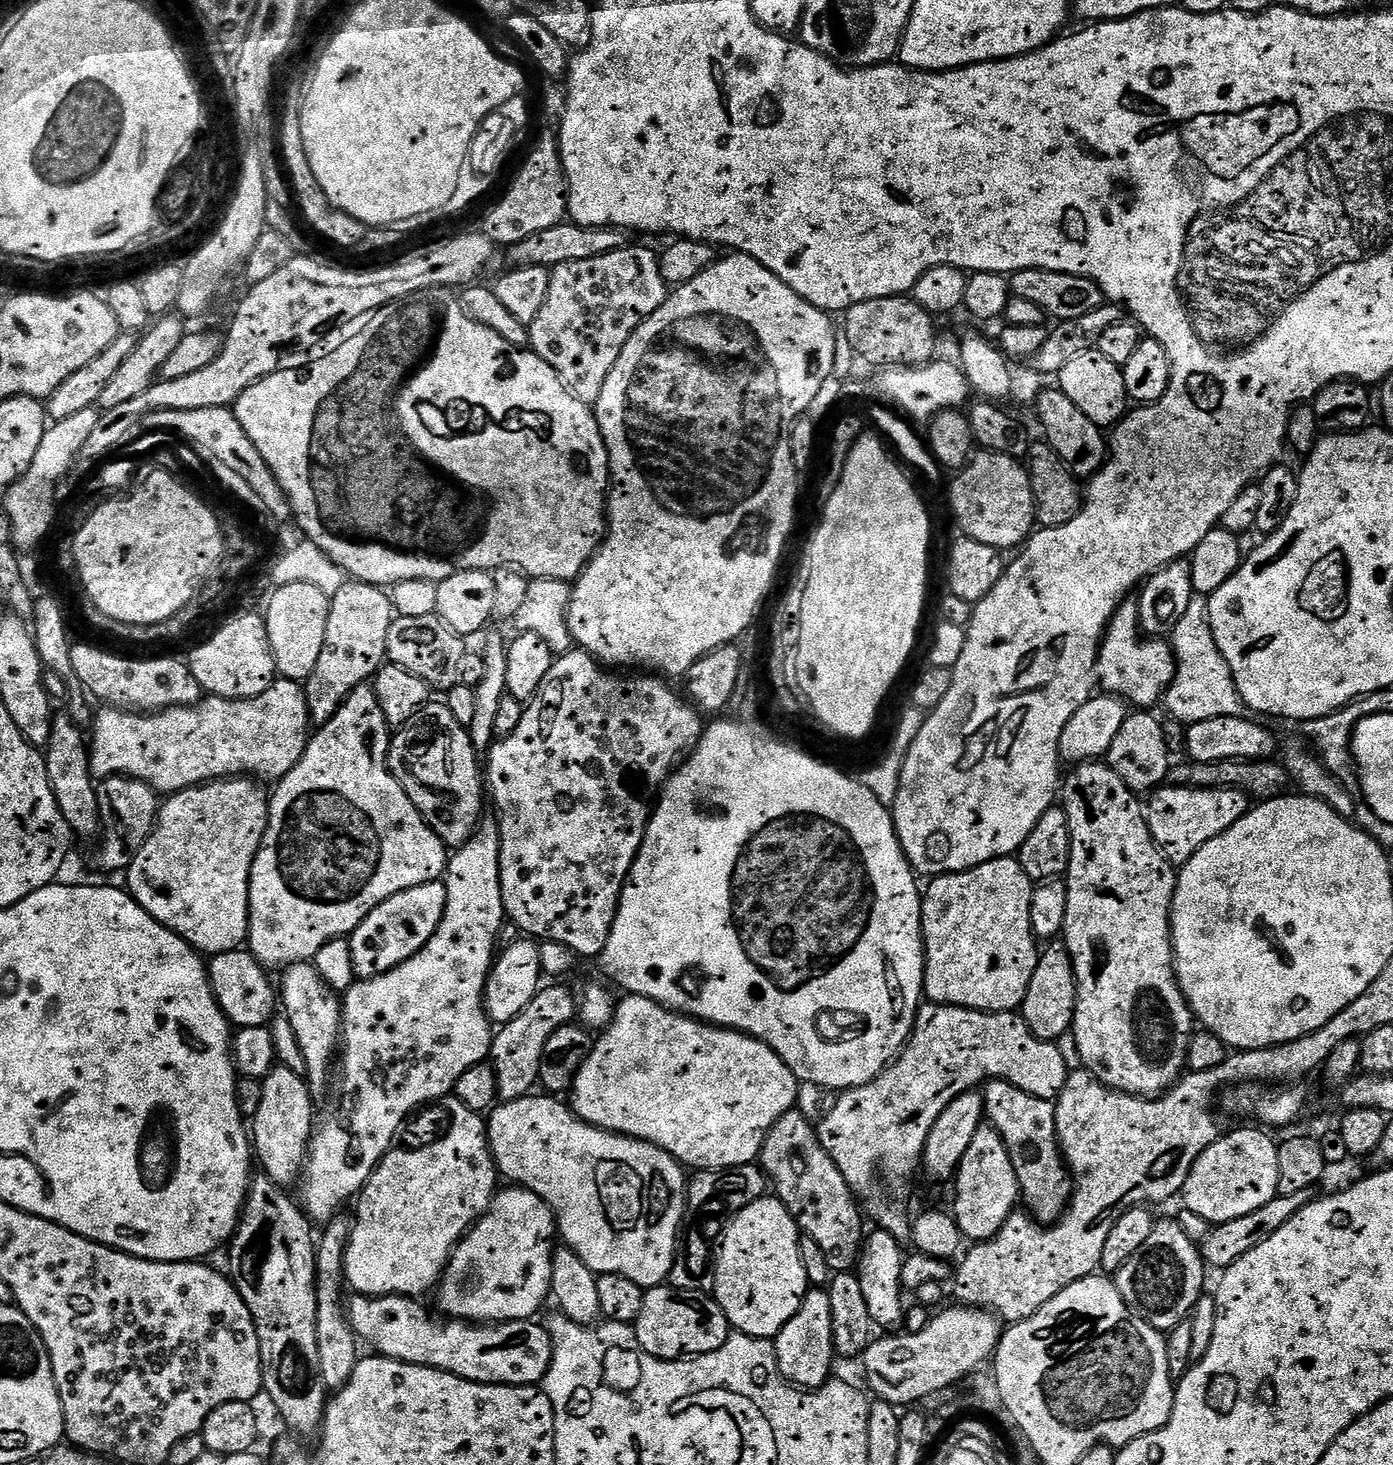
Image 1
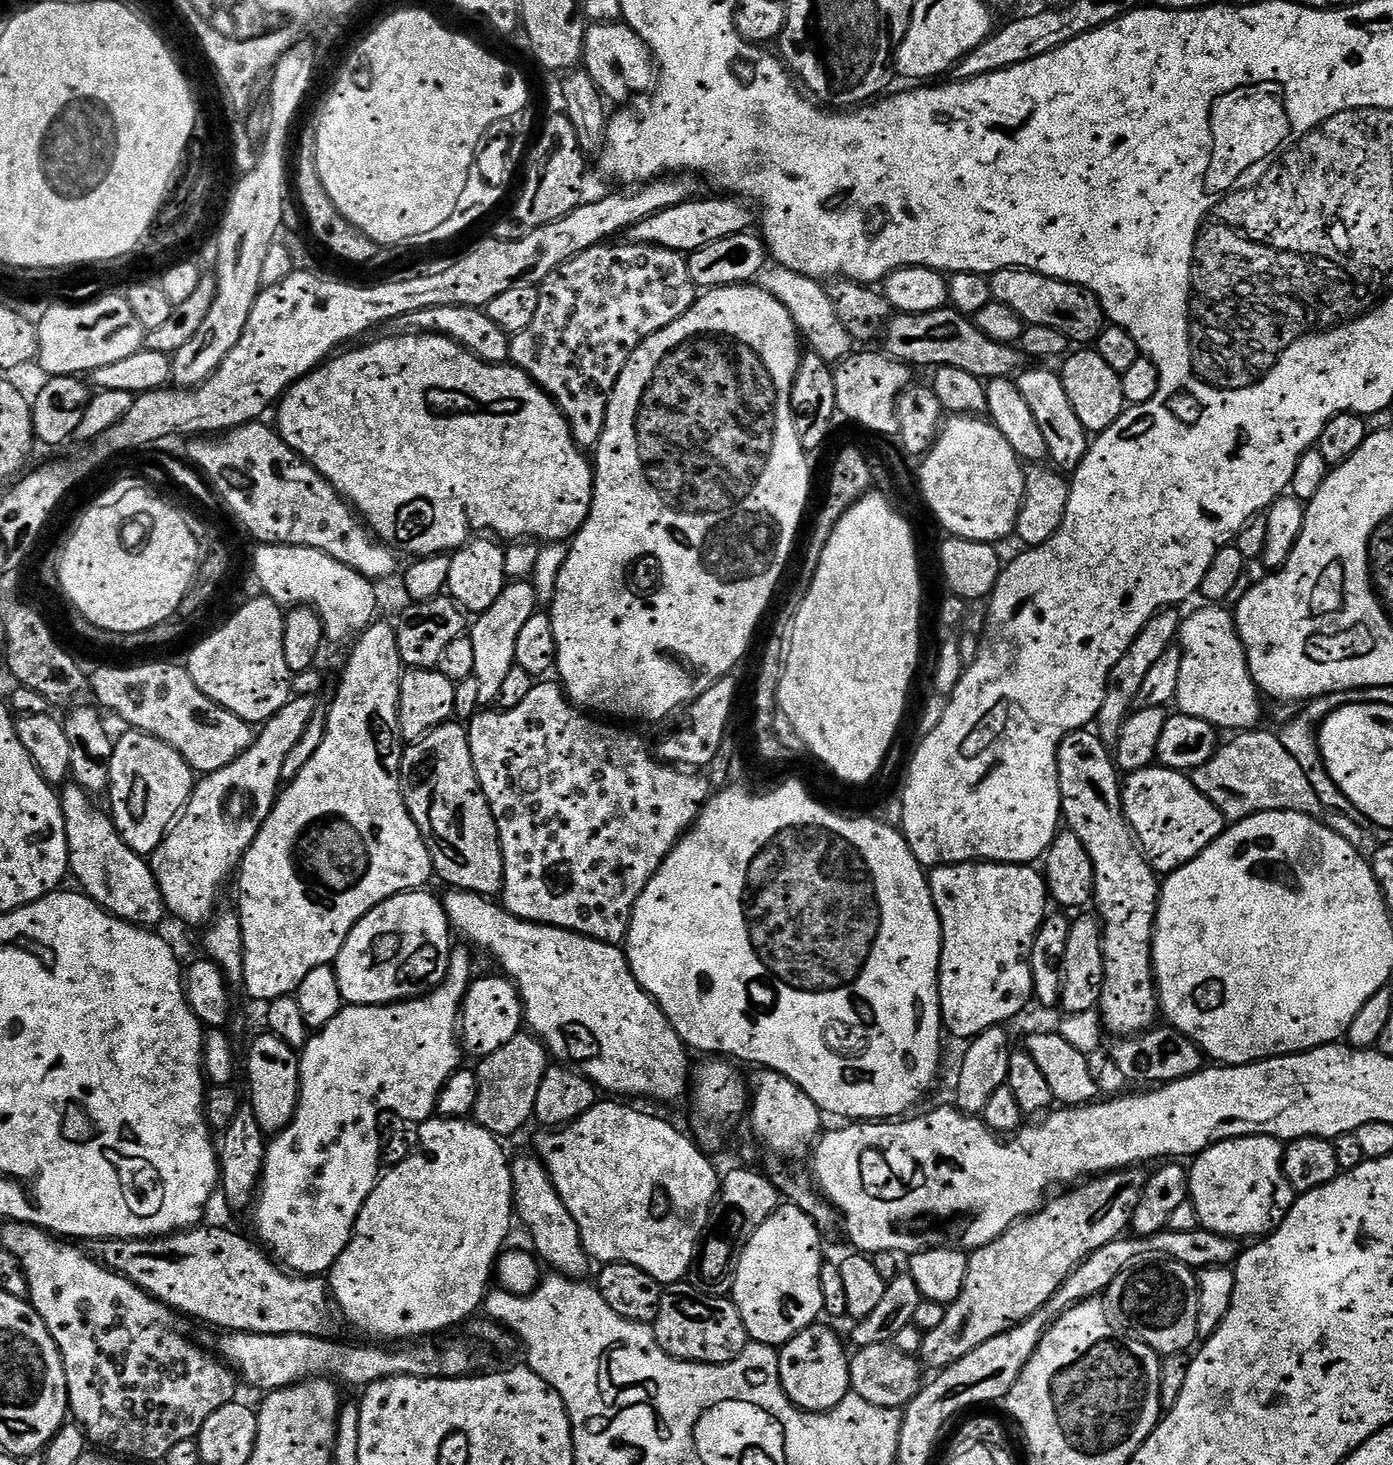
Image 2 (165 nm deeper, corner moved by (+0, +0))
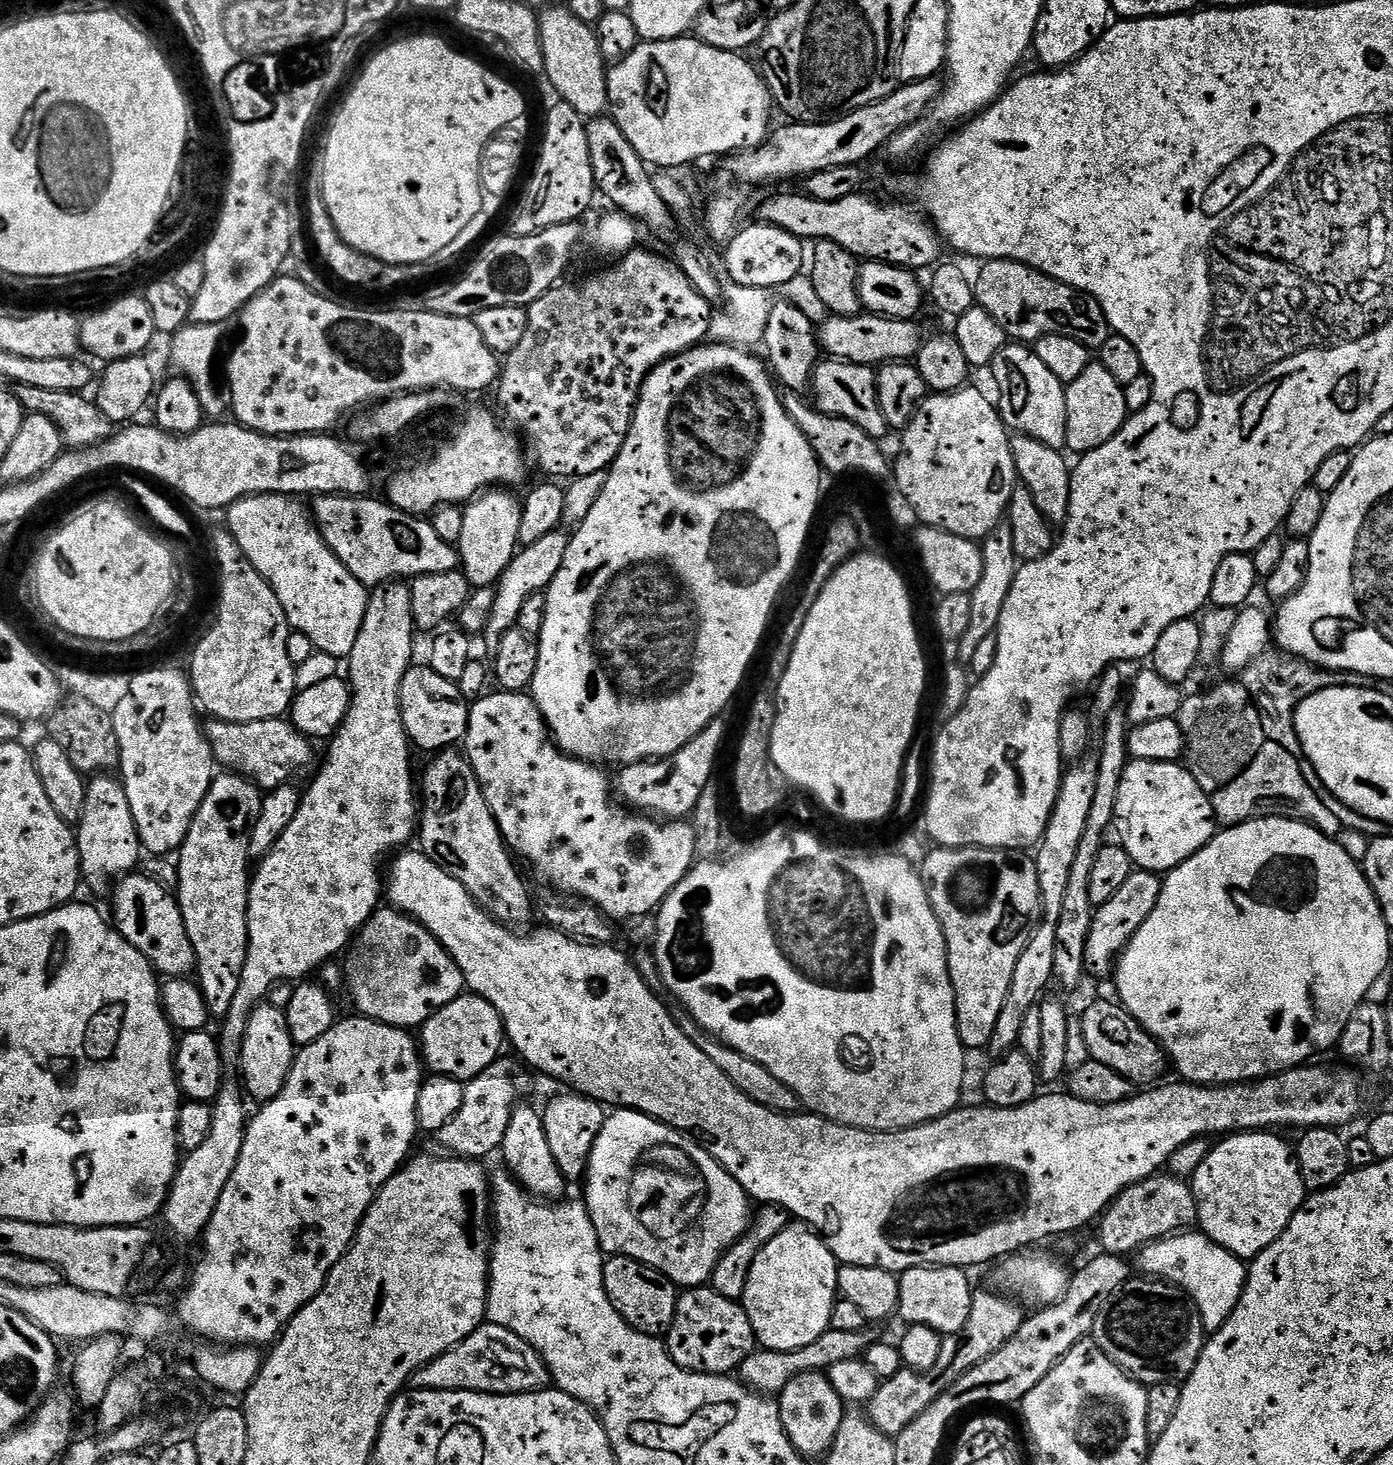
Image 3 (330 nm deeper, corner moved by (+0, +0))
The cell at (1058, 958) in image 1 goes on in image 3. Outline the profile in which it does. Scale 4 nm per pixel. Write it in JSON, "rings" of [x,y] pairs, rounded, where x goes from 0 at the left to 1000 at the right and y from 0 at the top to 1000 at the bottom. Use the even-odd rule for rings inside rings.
{"rings":[[[813,594],[811,599],[808,599],[805,608],[803,608],[803,610],[797,613],[797,616],[789,618],[785,622],[778,652],[778,660],[782,667],[788,666],[788,668],[793,669],[800,664],[805,650],[807,649],[813,638],[820,632],[820,629],[823,629],[828,618],[831,618],[833,604],[834,601],[831,596]]]}

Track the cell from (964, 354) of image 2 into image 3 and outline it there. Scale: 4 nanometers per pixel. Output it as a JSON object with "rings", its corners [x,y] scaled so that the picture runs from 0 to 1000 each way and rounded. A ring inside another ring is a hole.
{"rings":[[[618,214],[617,216],[598,216],[595,215],[587,224],[587,231],[589,238],[597,245],[606,246],[608,248],[622,248],[631,250],[641,247],[652,247],[660,240],[662,234],[660,224],[657,218],[645,218],[641,216],[630,216],[628,214]]]}

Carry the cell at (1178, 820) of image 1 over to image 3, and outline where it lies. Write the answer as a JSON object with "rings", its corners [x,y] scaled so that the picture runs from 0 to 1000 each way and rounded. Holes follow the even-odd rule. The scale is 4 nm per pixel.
{"rings":[[[813,519],[804,530],[798,565],[816,593],[838,597],[865,579],[873,570],[874,562],[871,558],[870,544],[860,537],[849,521]]]}

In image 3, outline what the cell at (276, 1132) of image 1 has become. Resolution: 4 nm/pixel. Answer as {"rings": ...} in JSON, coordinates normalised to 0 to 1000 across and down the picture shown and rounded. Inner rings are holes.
{"rings":[[[187,684],[178,694],[172,713],[172,732],[175,734],[174,742],[177,747],[186,752],[196,751],[207,738],[207,731],[210,730],[211,713],[207,706],[207,698],[204,694],[204,688]]]}

